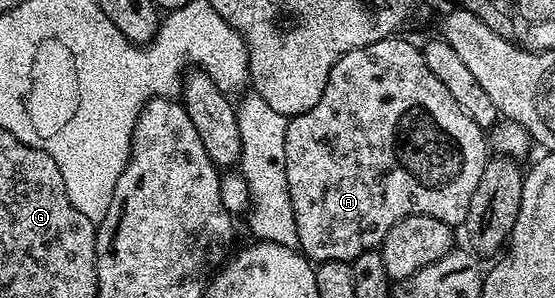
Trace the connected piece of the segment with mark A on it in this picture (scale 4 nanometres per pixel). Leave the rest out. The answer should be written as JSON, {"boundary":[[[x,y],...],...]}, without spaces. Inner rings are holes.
{"boundary":[[[390,37],[380,39],[371,45],[363,45],[359,49],[351,49],[347,54],[340,55],[327,77],[327,85],[323,89],[323,97],[315,101],[307,113],[295,115],[287,125],[287,141],[285,142],[285,164],[287,165],[287,185],[291,193],[291,205],[295,213],[295,229],[299,233],[297,247],[306,259],[314,264],[327,261],[343,261],[352,263],[363,252],[380,248],[381,242],[387,237],[391,225],[395,225],[408,215],[426,215],[450,225],[464,224],[467,209],[471,209],[471,193],[475,193],[475,185],[479,185],[479,177],[483,177],[483,169],[487,162],[487,135],[482,127],[455,101],[455,97],[427,69],[427,61],[420,50],[412,47],[405,39]]]}

